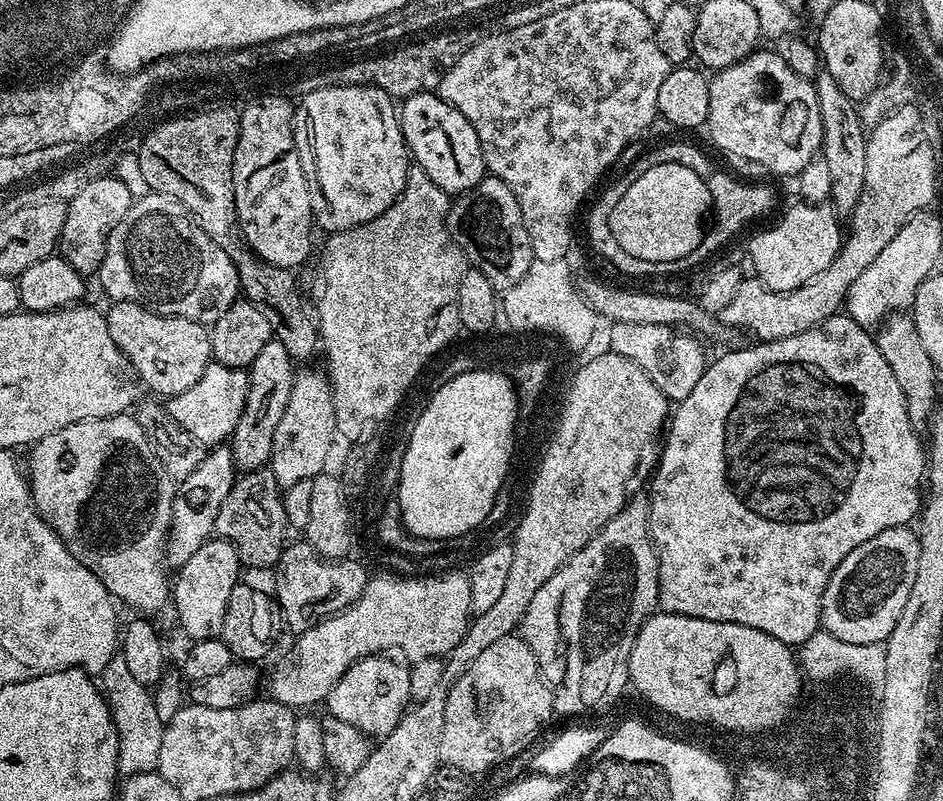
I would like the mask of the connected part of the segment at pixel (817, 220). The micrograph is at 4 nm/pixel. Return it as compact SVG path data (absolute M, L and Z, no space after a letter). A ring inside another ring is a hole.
M797 202L773 228L760 232L748 244L755 279L775 292L789 292L822 274L840 253L842 220L831 203Z

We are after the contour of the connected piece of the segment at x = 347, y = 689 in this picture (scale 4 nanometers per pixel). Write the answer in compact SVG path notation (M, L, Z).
M377 654L351 664L346 674L342 674L342 678L338 678L330 690L326 701L327 715L350 722L350 726L369 738L383 738L391 734L408 711L412 700L408 668L400 665L399 659L391 658L396 659L388 654Z

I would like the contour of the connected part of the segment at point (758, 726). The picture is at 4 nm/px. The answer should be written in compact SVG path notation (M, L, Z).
M663 610L644 621L628 663L631 687L636 687L654 707L680 720L713 724L713 729L734 733L779 729L800 696L800 678L802 671L793 649L762 630L734 622L710 622L693 616L679 616Z

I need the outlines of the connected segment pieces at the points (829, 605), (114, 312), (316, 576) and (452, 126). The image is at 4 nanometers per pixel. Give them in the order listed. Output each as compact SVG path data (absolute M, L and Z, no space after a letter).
M908 526L882 530L870 542L862 542L850 550L834 570L822 596L822 628L843 642L879 645L879 636L894 630L902 606L906 606L906 597L918 574L919 557L920 537Z
M117 300L111 307L106 312L110 338L114 338L118 350L122 350L132 363L132 371L139 383L157 392L152 393L157 397L177 396L182 394L182 390L190 390L190 386L202 378L202 370L213 363L212 337L205 325L190 318L163 316L125 300Z
M300 538L297 544L285 543L278 571L275 573L277 576L274 600L278 605L279 615L288 623L292 634L305 632L325 616L334 616L342 609L349 608L359 598L368 585L370 572L352 559L326 560L319 556L314 546L304 538Z
M435 91L419 92L403 97L398 108L400 129L415 167L430 174L430 182L443 192L459 194L469 192L486 175L484 151L478 134L458 110L454 110Z

